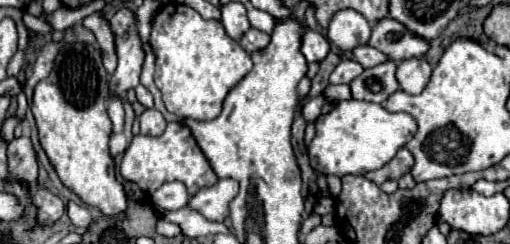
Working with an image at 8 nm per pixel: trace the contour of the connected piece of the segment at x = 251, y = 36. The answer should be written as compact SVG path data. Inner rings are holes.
M250 29L250 31L244 33L244 37L240 39L240 45L242 45L248 53L260 51L260 49L264 49L268 43L270 43L270 35L268 35L268 33L262 33L262 31L258 31L258 29Z

